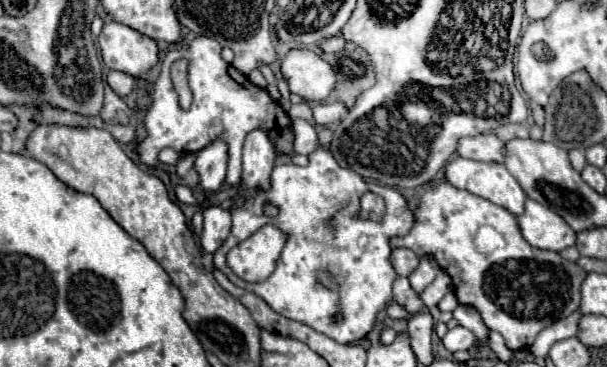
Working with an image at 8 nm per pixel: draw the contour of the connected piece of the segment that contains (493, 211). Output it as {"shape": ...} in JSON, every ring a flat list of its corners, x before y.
{"shape":[[441,181,433,187,429,187,421,195,421,201,415,209,413,229,409,231,409,237,405,235,405,237,391,239,391,247,397,247,397,243,401,243,401,247,409,247,419,257,423,253,433,255,435,261,439,263,439,267,443,271,447,271,447,275,451,277,457,301,461,305,475,307,479,311,483,323,489,329,499,331,505,339,505,345,511,351,531,347,535,335,541,329,571,315,579,307,579,299,581,299,579,287,587,273,581,271,581,267,577,267,577,263,563,259,555,251,543,251,543,249,531,247,529,243,525,243,513,213,509,213,507,209,503,209,479,195,457,189,447,181]]}

